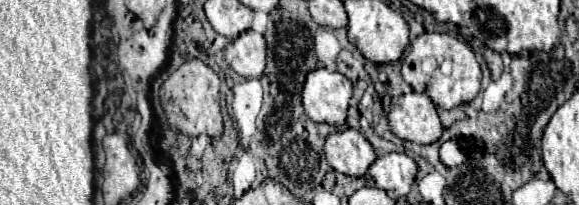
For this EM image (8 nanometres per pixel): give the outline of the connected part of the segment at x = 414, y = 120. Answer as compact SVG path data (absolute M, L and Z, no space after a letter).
M417 91L391 99L389 127L397 137L417 145L431 145L445 131L435 103L429 95Z

